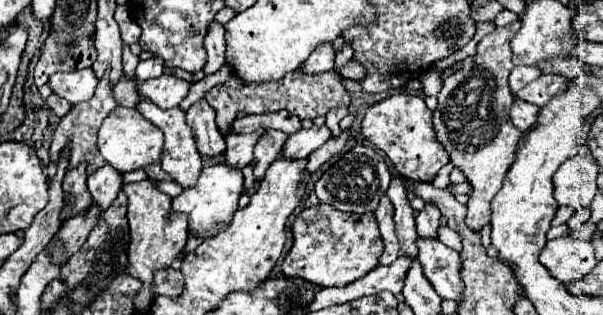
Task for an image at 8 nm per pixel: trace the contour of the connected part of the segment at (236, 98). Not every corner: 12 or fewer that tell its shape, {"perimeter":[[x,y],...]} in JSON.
{"perimeter":[[336,70],[214,86],[206,100],[222,136],[240,112],[300,120],[348,106]]}

